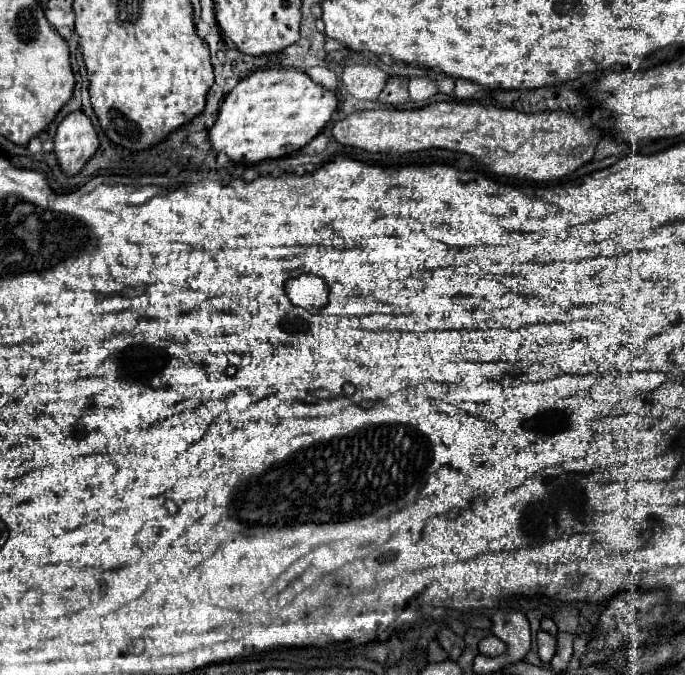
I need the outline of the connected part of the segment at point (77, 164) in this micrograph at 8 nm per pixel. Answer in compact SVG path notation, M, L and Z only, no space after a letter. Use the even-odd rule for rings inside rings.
M74 111L60 121L54 137L54 151L62 171L76 175L96 149L98 135L92 121L82 111Z

